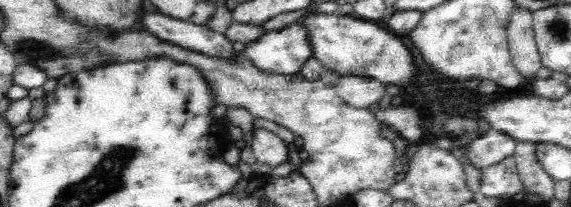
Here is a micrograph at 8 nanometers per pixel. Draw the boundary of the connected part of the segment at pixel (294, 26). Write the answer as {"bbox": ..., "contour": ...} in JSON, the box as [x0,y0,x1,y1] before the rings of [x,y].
{"bbox":[242,21,313,75],"contour":[[[295,21],[245,43],[242,52],[252,65],[266,73],[291,75],[298,73],[313,56],[313,47],[308,27]]]}

